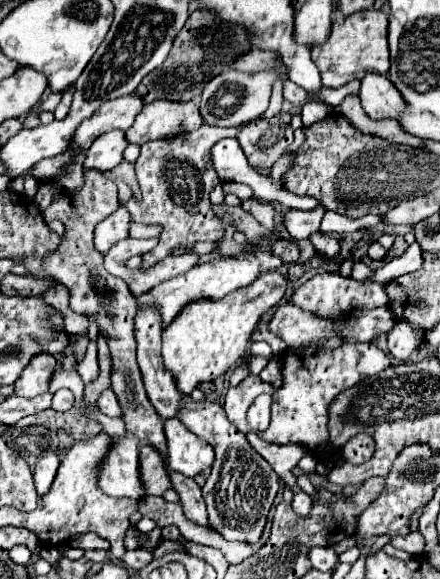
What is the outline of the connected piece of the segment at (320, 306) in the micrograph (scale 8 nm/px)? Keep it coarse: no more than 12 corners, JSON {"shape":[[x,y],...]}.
{"shape":[[322,272],[288,302],[324,320],[390,306],[382,282]]}

